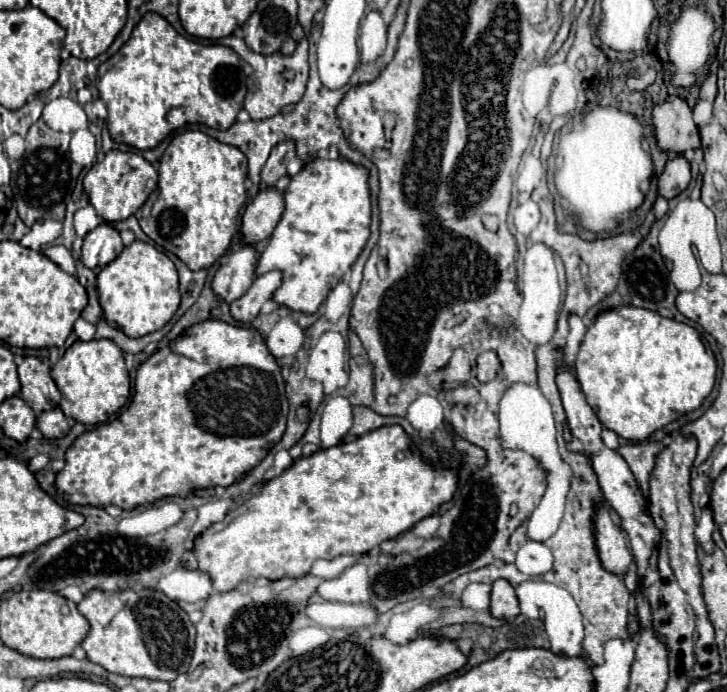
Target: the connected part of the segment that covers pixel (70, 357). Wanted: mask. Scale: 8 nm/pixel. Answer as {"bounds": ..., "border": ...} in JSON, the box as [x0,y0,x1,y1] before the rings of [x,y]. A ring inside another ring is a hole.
{"bounds":[52,339,130,425],"border":[[[92,339],[92,341],[76,341],[72,347],[66,349],[66,353],[58,359],[58,363],[52,367],[52,379],[56,381],[62,401],[58,404],[62,407],[66,417],[72,417],[74,421],[86,423],[86,425],[100,425],[108,421],[112,415],[116,415],[130,397],[130,377],[124,365],[124,353],[114,341],[108,339]]]}

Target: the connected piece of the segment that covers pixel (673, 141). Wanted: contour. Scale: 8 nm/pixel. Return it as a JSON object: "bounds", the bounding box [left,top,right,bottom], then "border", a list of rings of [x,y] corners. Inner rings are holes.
{"bounds":[654,97,700,155],"border":[[[680,97],[654,107],[654,131],[656,143],[662,151],[674,151],[682,155],[688,149],[700,147],[698,127],[692,121],[692,109]]]}

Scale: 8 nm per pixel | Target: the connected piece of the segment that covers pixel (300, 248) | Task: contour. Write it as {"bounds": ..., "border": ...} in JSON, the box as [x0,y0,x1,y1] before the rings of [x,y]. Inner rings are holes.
{"bounds":[256,157,370,315],"border":[[[342,157],[338,159],[314,159],[298,175],[290,179],[284,193],[284,213],[270,237],[270,243],[262,251],[256,263],[256,277],[266,271],[278,269],[282,273],[282,285],[274,291],[272,299],[280,307],[288,307],[298,313],[312,315],[318,311],[320,303],[326,299],[330,289],[334,289],[352,263],[358,259],[362,247],[370,237],[370,191],[368,191],[368,171],[354,165]]]}

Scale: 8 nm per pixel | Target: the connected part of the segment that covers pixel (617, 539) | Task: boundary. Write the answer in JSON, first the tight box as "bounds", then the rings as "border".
{"bounds":[596,507,632,573],"border":[[[606,507],[598,509],[596,515],[596,547],[602,559],[602,565],[610,573],[628,573],[632,569],[632,553],[620,525],[612,519]]]}

